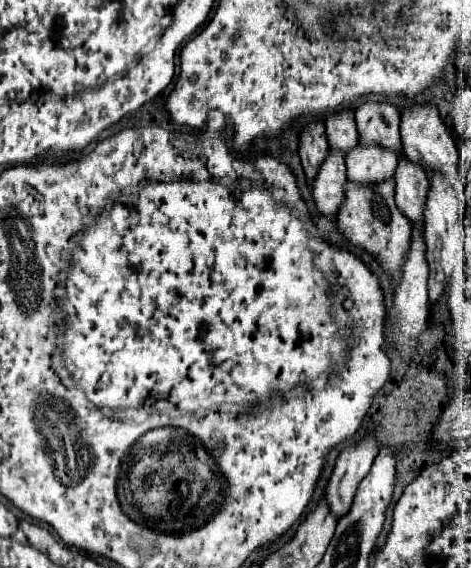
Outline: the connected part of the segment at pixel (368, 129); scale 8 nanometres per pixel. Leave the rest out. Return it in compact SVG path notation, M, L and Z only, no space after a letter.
M366 103L356 109L358 143L364 147L376 145L394 151L404 159L400 139L400 113L388 103Z

